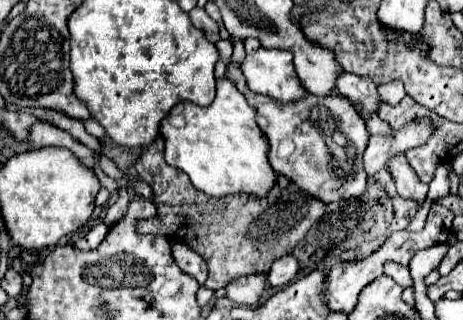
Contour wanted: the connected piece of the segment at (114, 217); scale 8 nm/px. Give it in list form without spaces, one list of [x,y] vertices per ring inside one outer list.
[[[120,189],[120,197],[118,197],[118,201],[108,209],[108,213],[106,213],[106,217],[104,217],[104,223],[110,227],[110,225],[114,225],[114,223],[118,223],[124,215],[126,215],[126,209],[128,209],[128,195],[126,195],[126,189]]]

